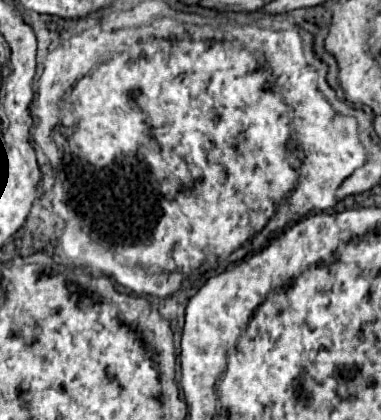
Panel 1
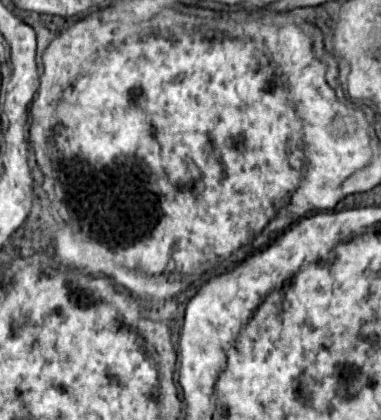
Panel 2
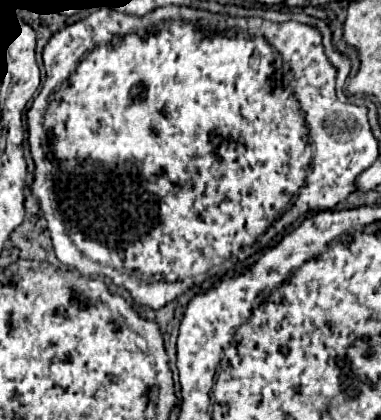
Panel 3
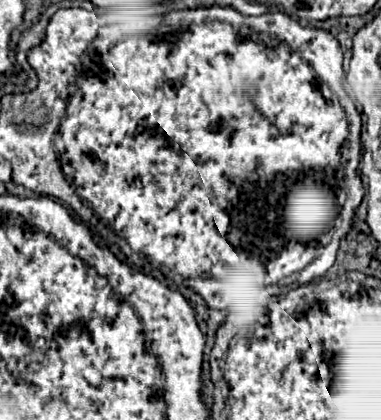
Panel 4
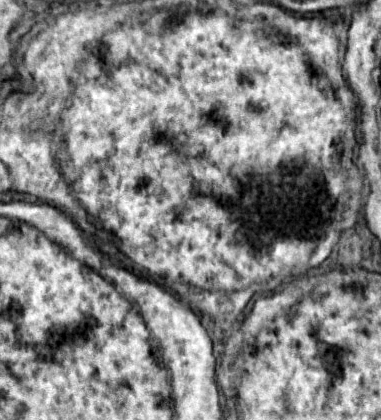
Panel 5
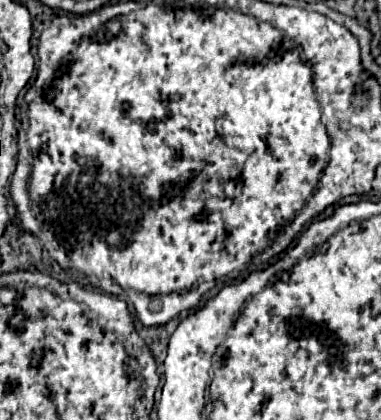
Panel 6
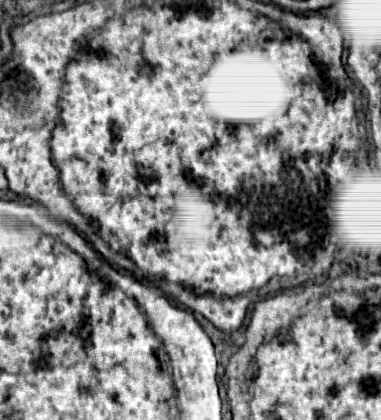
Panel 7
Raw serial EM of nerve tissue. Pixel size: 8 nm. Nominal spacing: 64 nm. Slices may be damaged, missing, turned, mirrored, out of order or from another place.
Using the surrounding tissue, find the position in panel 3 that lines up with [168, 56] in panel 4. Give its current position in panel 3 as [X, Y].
[218, 48]

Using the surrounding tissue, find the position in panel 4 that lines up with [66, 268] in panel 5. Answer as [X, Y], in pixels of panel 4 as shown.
[60, 260]

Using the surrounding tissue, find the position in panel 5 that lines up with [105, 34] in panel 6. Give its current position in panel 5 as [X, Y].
[275, 34]

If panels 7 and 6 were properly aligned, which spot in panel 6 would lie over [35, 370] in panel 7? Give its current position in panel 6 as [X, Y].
[345, 370]

